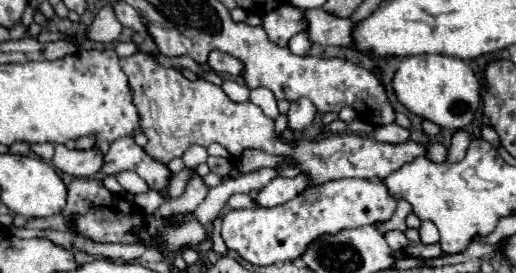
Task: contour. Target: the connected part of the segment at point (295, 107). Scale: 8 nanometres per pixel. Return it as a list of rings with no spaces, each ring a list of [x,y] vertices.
[[[300,98],[300,100],[294,100],[290,104],[290,110],[288,110],[288,126],[292,130],[304,130],[306,126],[312,124],[314,116],[316,116],[316,108],[310,100],[306,98]]]

